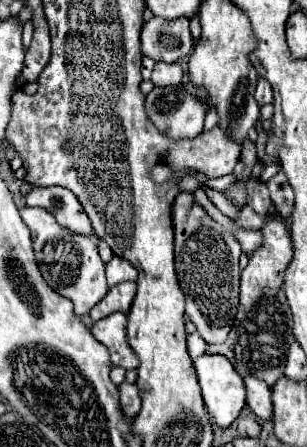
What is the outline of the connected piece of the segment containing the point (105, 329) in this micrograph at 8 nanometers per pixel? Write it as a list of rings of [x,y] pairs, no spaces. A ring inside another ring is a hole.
[[[116,312],[94,322],[92,334],[110,350],[114,366],[122,366],[126,370],[138,368],[138,356],[126,340],[126,314]]]

